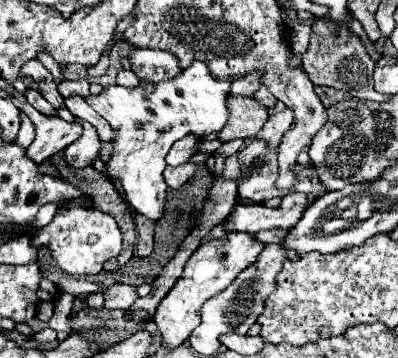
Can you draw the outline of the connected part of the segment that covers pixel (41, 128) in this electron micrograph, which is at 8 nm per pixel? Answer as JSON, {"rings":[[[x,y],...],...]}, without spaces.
{"rings":[[[16,101],[16,105],[32,119],[36,127],[36,137],[32,145],[26,149],[26,155],[36,163],[44,163],[56,151],[68,147],[82,133],[82,127],[78,123],[66,123],[58,117],[46,117],[38,113],[30,103]]]}

